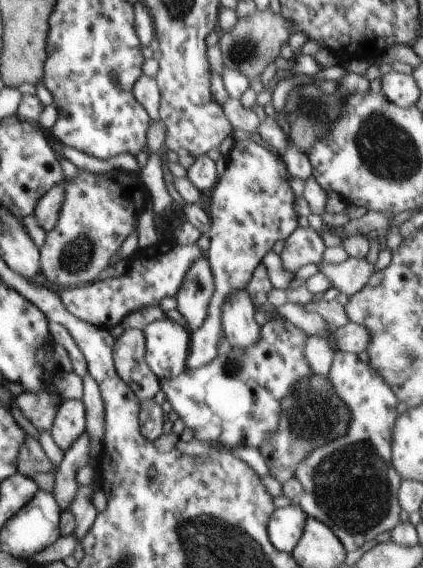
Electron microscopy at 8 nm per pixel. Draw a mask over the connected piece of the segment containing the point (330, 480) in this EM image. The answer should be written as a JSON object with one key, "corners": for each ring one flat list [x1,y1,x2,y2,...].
{"corners":[[335,351,329,371,329,380,336,390,336,394,346,402,346,406,350,410,350,424,348,424,346,434,342,434,324,446,315,448,300,462,300,466,295,472,295,478,300,480,303,492,296,503,307,516,312,516,326,524,347,552,354,552,379,534,392,531,392,528,401,522,398,490,402,480,392,466,390,452,392,428,399,416,399,402,396,400,392,388,368,363,362,362,357,354]]}

